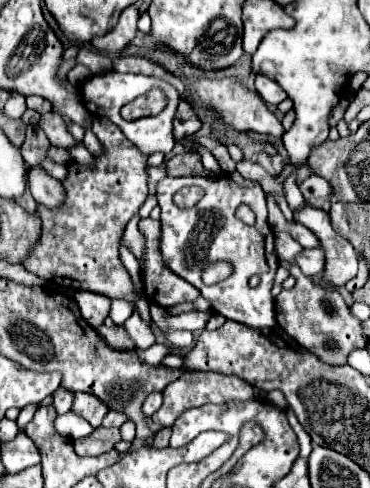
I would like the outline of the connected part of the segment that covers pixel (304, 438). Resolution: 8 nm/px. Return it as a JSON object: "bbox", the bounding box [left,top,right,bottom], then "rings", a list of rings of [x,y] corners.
{"bbox":[287,409,312,458],"rings":[[[291,409],[287,410],[287,418],[290,426],[297,435],[298,442],[300,444],[299,456],[303,458],[308,458],[312,452],[312,442],[309,434],[304,430],[301,424],[298,422],[297,417]]]}

